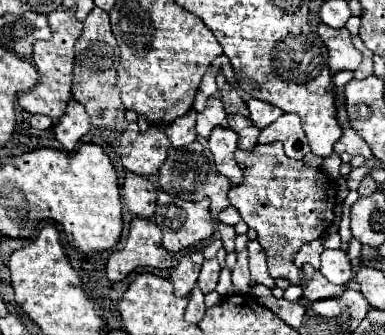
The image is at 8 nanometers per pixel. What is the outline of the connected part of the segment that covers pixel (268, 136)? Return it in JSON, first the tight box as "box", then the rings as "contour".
{"box":[258,113,310,159],"contour":[[[284,113],[276,123],[270,123],[268,129],[262,129],[258,143],[272,143],[272,141],[282,141],[286,155],[292,159],[302,159],[310,147],[308,139],[302,131],[300,117],[294,113]]]}

